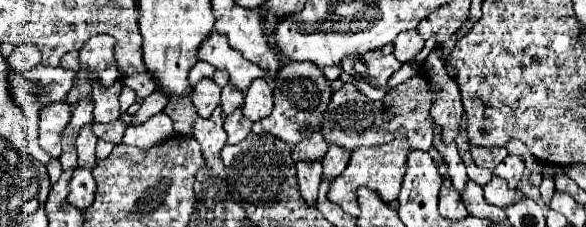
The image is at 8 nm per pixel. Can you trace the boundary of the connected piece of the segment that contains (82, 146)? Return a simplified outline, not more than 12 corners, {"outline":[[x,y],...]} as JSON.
{"outline":[[91,124],[83,126],[75,142],[81,168],[95,168]]}

